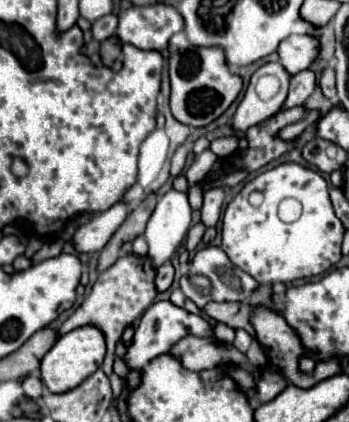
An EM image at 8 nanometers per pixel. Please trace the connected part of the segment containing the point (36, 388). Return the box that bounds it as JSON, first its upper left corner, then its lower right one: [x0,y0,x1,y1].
[23,375,43,401]

